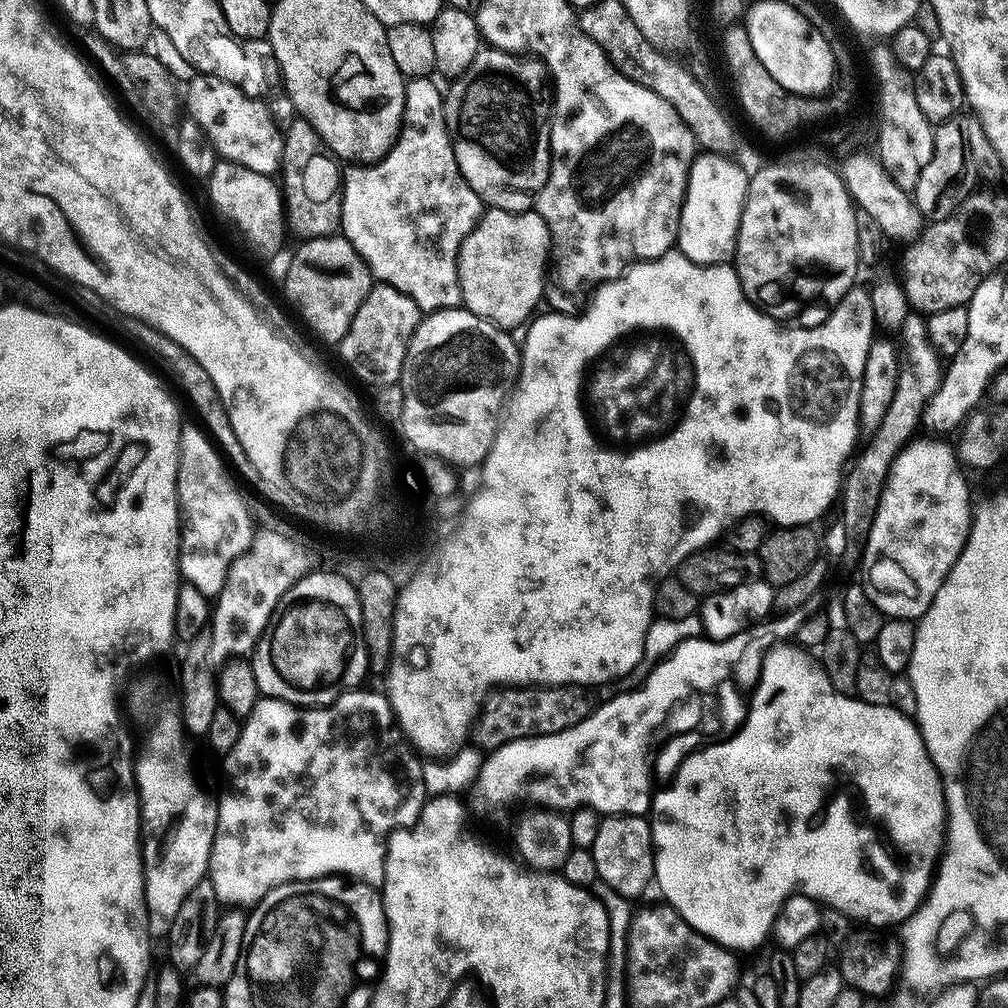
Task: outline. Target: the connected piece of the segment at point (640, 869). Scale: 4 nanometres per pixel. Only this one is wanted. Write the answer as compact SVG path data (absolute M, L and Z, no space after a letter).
M608 814L598 826L598 838L591 848L598 866L598 880L620 896L640 896L653 883L656 850L652 846L652 825L644 816Z

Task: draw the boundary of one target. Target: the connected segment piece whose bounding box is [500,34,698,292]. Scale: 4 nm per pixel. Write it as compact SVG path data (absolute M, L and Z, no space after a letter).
M524 34L500 48L504 52L513 54L531 53L546 69L551 83L552 80L556 83L556 104L554 100L550 108L550 127L548 129L552 147L552 165L548 171L548 181L534 196L535 211L539 212L548 227L551 279L553 276L557 286L564 292L580 292L583 288L591 289L603 281L618 279L625 268L641 260L656 260L667 252L673 251L680 234L680 211L684 205L684 192L688 189L688 171L692 169L692 161L698 155L696 138L689 130L688 123L678 114L678 110L670 102L666 102L666 98L654 94L654 90L646 90L646 86L635 84L633 80L623 76L608 60L602 46L598 46L598 42L593 40L592 54L542 54L542 52L538 54L538 50L534 50L534 46L530 46L530 40Z

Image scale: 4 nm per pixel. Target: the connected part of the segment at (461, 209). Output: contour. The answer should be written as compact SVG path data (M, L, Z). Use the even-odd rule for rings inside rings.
M431 79L408 80L404 90L404 123L400 137L374 164L352 166L343 173L340 198L340 228L354 250L368 263L377 281L394 286L419 306L421 313L461 307L456 255L466 234L482 215L481 193L465 182L452 149L444 117L444 96Z

